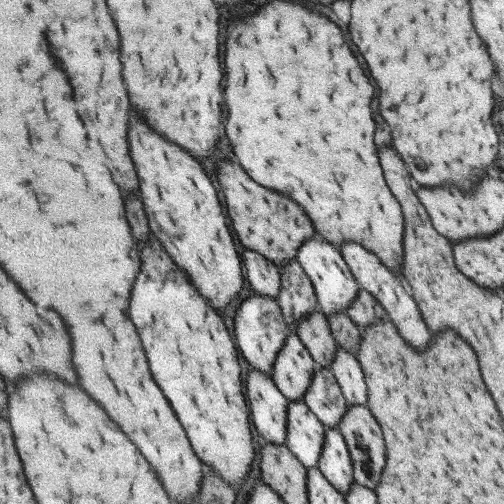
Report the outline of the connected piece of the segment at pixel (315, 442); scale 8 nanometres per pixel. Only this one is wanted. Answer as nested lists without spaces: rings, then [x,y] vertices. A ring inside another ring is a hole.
[[[289,400],[285,445],[307,470],[315,468],[320,461],[325,431],[304,400]]]

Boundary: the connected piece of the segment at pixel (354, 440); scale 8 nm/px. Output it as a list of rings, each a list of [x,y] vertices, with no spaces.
[[[348,404],[346,414],[342,417],[337,428],[342,433],[350,451],[354,481],[374,491],[380,482],[382,470],[386,466],[386,446],[384,446],[384,438],[382,438],[378,422],[374,420],[367,405]]]

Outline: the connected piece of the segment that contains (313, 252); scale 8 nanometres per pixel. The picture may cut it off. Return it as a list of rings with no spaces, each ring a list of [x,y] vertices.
[[[315,232],[315,236],[298,249],[296,259],[313,284],[318,299],[317,309],[325,314],[327,319],[333,312],[347,312],[348,307],[358,296],[360,286],[346,261],[343,260],[340,249],[327,240],[323,240],[323,237]]]

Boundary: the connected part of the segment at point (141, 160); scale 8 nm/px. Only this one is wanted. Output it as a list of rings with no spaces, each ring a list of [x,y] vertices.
[[[136,112],[130,114],[130,156],[138,170],[140,194],[152,228],[151,236],[160,240],[160,245],[184,271],[191,285],[222,314],[234,300],[238,301],[244,276],[241,257],[226,225],[218,192],[204,174],[202,165],[188,150],[152,132]]]

